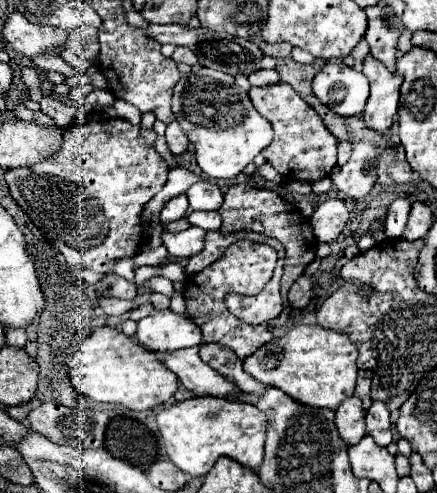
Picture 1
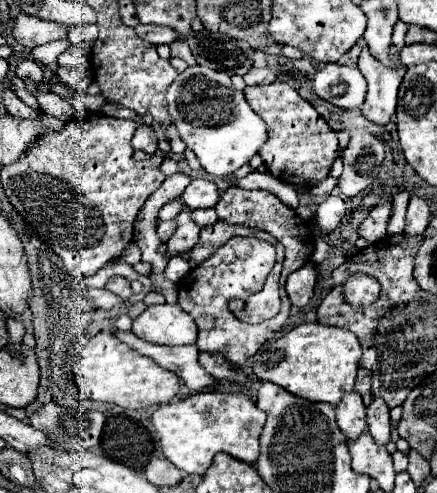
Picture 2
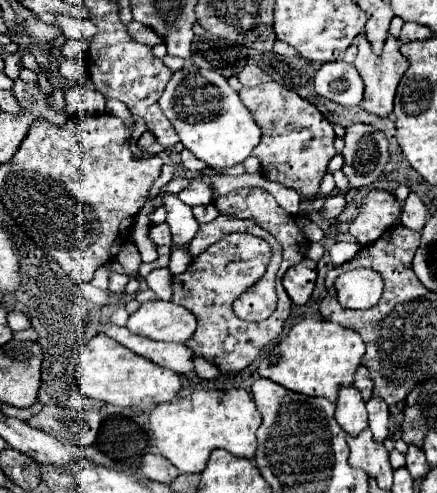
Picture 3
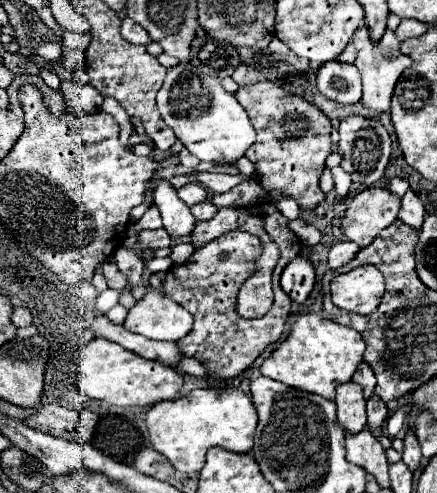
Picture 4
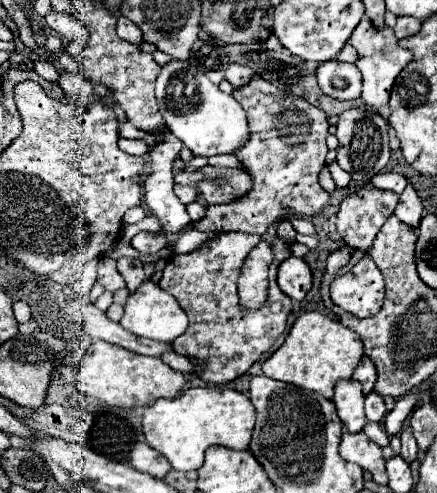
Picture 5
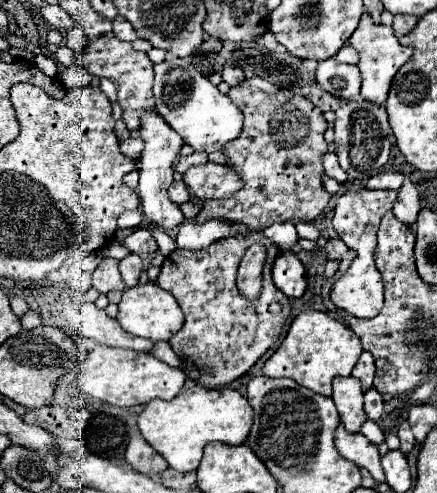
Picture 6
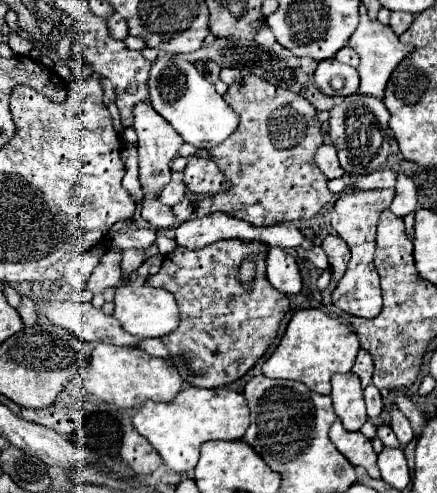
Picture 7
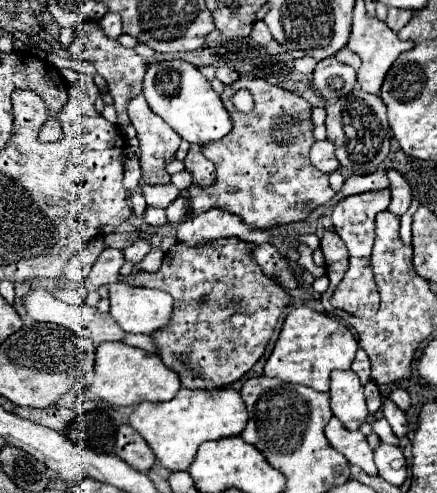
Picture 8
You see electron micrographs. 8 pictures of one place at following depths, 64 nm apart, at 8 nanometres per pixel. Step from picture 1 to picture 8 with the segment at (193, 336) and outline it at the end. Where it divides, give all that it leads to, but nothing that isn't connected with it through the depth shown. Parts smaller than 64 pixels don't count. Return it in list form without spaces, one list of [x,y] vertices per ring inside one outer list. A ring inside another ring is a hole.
[[[116,282],[108,286],[110,316],[132,334],[152,334],[162,328],[172,312],[172,296],[162,290],[150,290]]]

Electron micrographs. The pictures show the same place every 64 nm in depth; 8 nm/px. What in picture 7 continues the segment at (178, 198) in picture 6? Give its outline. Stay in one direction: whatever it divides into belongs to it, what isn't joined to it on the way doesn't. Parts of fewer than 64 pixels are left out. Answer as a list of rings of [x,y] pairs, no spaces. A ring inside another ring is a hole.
[[[170,182],[168,186],[162,188],[162,192],[156,196],[156,200],[160,200],[162,204],[168,204],[168,206],[174,206],[184,198],[184,192],[186,192],[186,186],[182,182]]]

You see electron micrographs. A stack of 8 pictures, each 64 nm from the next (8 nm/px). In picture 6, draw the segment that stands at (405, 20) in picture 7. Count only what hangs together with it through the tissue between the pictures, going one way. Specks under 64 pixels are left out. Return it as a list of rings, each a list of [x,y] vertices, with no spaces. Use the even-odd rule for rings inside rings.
[[[396,14],[396,16],[394,16],[394,24],[392,24],[394,34],[396,34],[396,36],[404,36],[404,34],[408,34],[408,32],[416,26],[416,22],[418,22],[418,18],[416,18],[416,16]]]

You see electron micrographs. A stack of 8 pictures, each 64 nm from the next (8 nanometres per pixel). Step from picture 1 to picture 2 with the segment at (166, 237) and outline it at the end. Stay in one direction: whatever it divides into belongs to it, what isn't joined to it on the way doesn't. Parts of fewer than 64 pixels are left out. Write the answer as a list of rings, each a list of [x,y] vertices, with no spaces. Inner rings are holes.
[[[182,208],[182,212],[174,218],[176,222],[176,232],[172,234],[172,238],[168,240],[168,254],[176,254],[176,252],[188,252],[192,248],[192,244],[196,244],[198,234],[200,234],[200,226],[190,218],[190,208]]]

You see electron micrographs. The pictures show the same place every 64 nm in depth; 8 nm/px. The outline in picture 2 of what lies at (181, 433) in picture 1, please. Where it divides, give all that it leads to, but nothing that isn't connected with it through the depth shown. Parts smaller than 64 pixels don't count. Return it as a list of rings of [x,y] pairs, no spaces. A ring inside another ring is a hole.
[[[198,392],[186,400],[158,406],[152,414],[152,424],[158,432],[164,456],[186,474],[204,474],[212,464],[216,452],[226,452],[248,464],[256,462],[258,436],[264,426],[264,412],[246,394],[222,394],[222,392]]]

